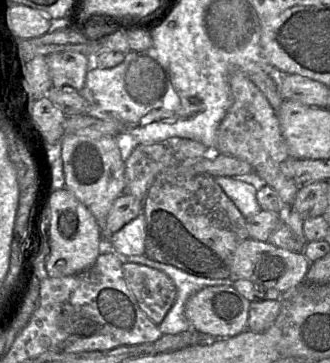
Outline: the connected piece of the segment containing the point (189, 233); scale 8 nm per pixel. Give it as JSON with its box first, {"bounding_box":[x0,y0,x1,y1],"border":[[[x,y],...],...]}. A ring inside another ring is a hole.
{"bounding_box":[143,160,249,279],"border":[[[182,160],[181,163],[175,163],[174,165],[164,168],[156,176],[154,182],[148,189],[147,195],[143,200],[143,214],[146,220],[144,255],[150,260],[174,266],[195,276],[213,279],[228,279],[230,276],[230,264],[235,249],[241,242],[249,238],[248,230],[246,227],[246,219],[242,216],[234,203],[229,199],[229,197],[215,181],[215,177],[212,177],[210,175],[202,175],[194,172],[194,170],[188,164],[190,161],[191,160]]]}

